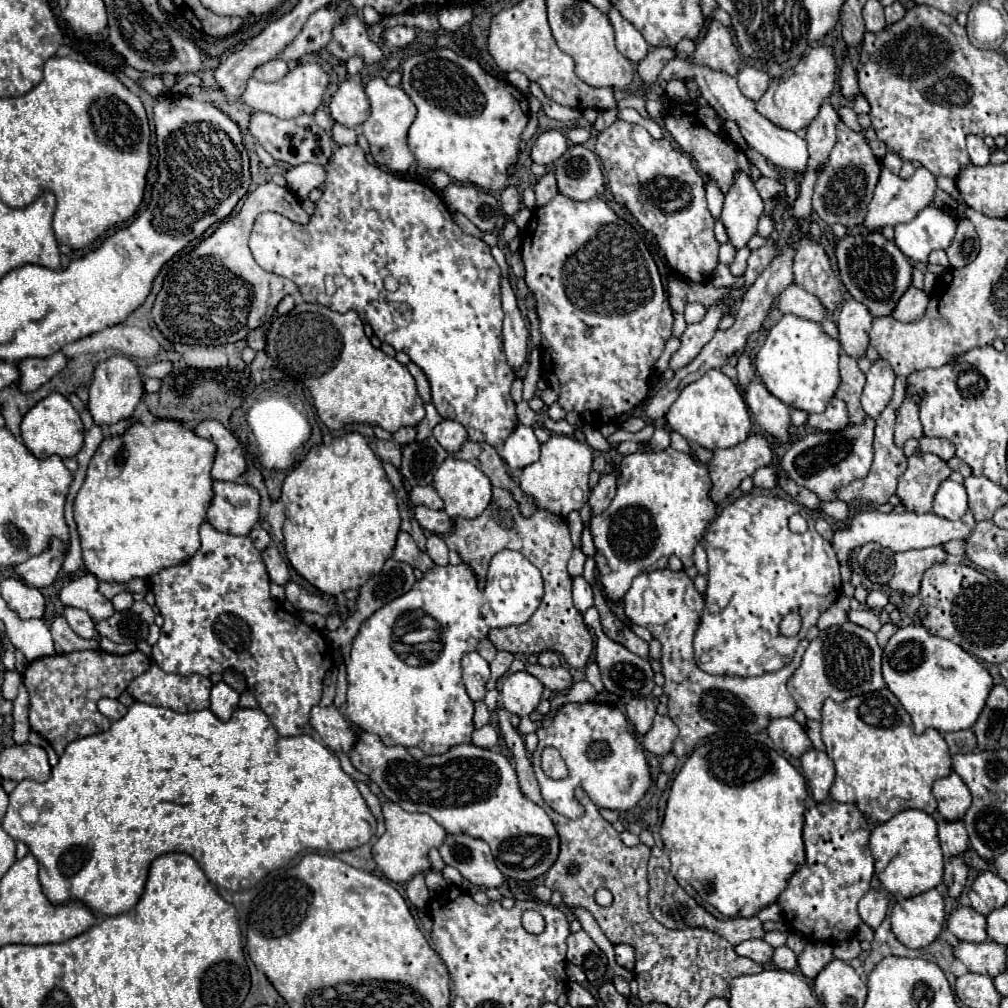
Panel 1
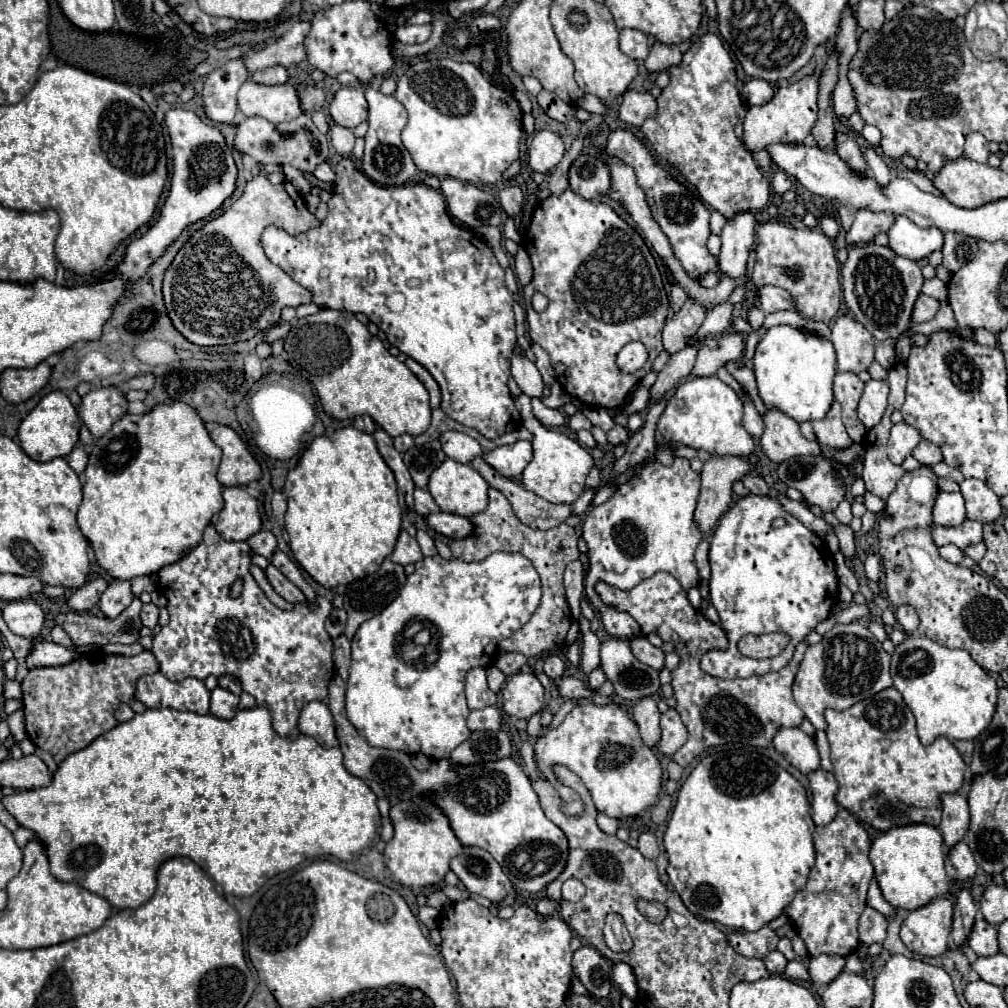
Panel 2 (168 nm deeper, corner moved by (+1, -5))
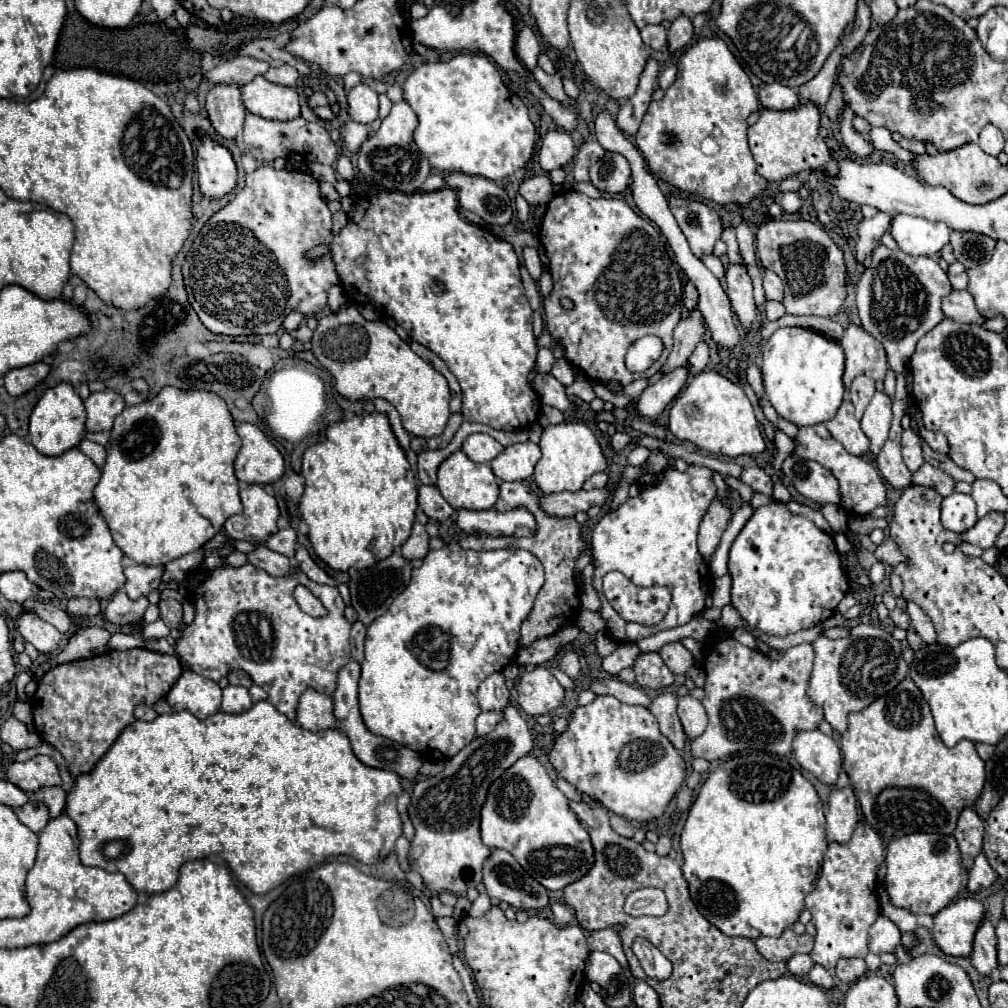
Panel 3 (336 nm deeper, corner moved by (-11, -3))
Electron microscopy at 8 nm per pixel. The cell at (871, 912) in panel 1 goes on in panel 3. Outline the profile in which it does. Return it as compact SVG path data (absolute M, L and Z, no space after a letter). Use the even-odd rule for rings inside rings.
M879 916L875 924L869 928L869 950L877 956L883 952L895 952L899 940L901 940L899 928L885 916Z

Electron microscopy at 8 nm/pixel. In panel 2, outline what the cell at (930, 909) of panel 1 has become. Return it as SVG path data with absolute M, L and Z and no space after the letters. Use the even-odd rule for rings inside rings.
M935 898L909 912L901 924L899 936L911 952L921 956L939 956L947 950L951 918L953 904L947 898Z

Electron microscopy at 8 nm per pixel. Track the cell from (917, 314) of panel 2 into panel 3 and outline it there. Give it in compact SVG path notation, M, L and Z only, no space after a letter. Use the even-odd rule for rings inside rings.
M953 290L943 300L943 312L947 318L957 322L969 322L969 324L983 324L987 318L979 314L975 300L967 290Z

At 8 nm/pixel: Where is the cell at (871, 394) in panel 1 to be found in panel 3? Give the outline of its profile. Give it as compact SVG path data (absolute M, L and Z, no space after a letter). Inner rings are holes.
M877 392L873 400L869 402L863 418L861 418L861 430L871 440L871 452L879 454L883 448L883 442L887 440L891 426L891 400L885 392Z

